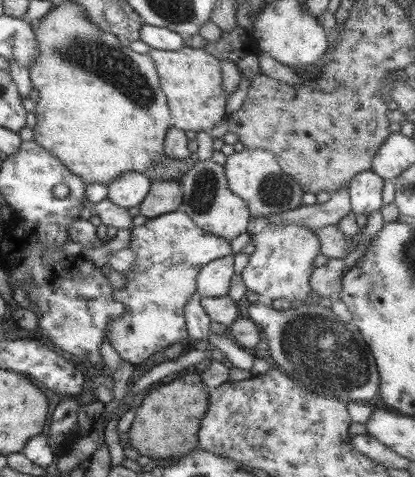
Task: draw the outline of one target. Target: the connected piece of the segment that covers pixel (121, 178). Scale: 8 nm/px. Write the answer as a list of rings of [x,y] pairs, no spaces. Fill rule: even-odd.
[[[124,172],[107,185],[105,198],[118,207],[136,207],[148,193],[151,180],[142,172]]]

